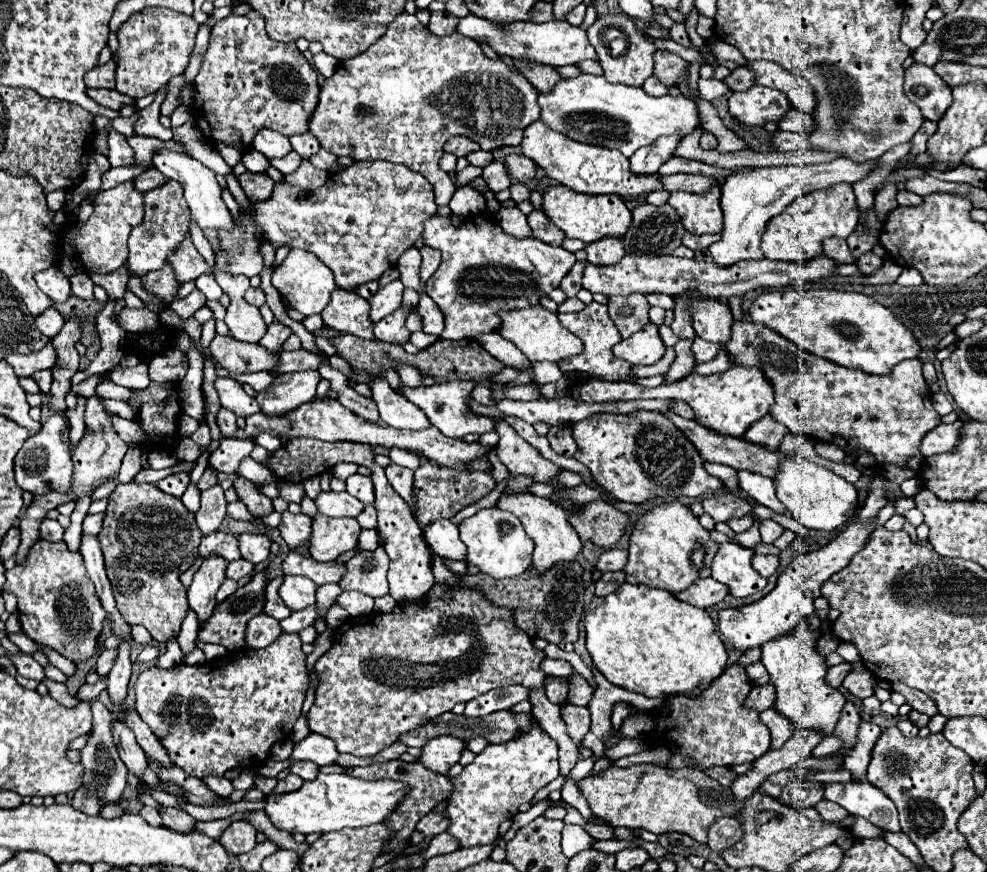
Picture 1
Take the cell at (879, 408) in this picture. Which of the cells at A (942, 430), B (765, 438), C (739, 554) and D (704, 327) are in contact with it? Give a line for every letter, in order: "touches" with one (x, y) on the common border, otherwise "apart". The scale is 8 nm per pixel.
A: touches (922, 438)
B: touches (779, 422)
C: apart
D: touches (730, 333)

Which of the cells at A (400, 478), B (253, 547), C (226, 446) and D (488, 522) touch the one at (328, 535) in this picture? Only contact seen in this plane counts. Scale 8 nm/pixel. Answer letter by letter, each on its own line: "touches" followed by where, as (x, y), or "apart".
A: apart
B: apart
C: apart
D: apart

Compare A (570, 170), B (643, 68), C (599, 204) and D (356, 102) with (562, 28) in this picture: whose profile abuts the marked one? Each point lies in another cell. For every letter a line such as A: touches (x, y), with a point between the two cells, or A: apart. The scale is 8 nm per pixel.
A: apart
B: touches (592, 45)
C: apart
D: touches (468, 36)

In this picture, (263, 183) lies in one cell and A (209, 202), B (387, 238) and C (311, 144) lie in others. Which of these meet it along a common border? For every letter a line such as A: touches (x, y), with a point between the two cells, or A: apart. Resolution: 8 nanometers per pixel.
A: apart
B: touches (266, 198)
C: apart

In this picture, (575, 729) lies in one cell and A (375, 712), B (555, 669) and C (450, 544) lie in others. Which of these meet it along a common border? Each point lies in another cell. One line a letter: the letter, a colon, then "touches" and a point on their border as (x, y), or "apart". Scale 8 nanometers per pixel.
A: touches (569, 734)
B: apart
C: apart

